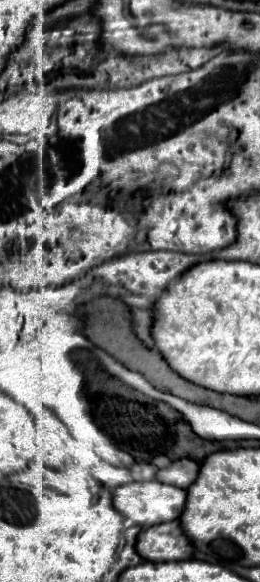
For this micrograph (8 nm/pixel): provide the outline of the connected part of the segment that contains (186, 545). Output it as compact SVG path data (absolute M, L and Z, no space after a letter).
M164 522L144 528L136 544L138 554L150 562L188 560L194 556L194 546L184 534L180 522Z

